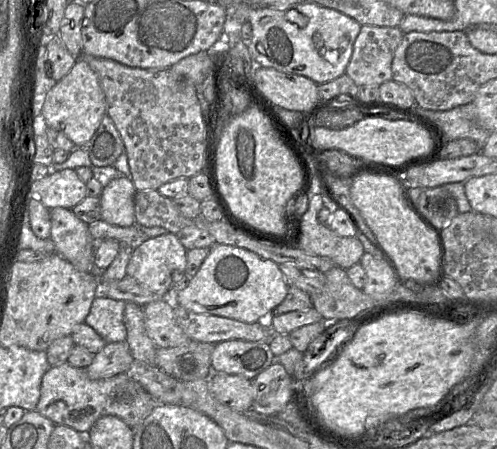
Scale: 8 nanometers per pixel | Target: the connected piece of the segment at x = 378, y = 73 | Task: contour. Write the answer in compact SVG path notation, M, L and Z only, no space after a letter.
M362 25L345 74L357 86L381 85L391 80L393 57L403 35L398 26Z

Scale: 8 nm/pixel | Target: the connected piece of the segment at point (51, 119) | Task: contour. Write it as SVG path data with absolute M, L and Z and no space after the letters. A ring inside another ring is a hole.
M77 59L71 70L48 91L41 114L47 127L61 131L75 146L86 145L106 114L106 101L97 74L83 59Z

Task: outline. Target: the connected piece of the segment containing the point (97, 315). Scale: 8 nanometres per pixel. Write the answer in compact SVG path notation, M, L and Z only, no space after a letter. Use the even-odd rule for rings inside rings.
M105 295L95 296L84 323L92 327L106 343L123 342L127 337L124 324L126 302Z

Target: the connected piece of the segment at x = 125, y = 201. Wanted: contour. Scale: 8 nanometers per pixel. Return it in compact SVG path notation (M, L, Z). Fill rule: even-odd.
M120 176L103 187L101 198L101 220L120 227L136 223L134 196L136 188L132 180Z

